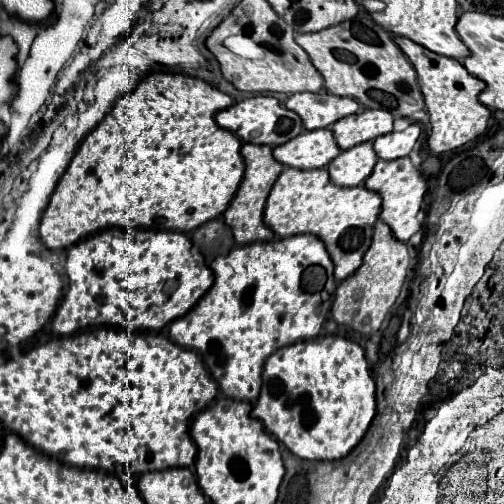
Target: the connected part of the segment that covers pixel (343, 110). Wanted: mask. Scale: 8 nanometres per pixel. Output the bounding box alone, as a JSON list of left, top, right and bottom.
[286,93,360,129]

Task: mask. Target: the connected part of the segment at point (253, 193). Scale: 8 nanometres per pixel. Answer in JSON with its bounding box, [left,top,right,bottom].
[224,143,284,245]

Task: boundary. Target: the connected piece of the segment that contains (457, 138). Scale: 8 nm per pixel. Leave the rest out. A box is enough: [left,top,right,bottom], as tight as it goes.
[394,37,492,155]

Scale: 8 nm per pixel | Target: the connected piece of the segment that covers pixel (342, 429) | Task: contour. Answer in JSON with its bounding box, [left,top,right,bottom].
[252,335,376,461]

